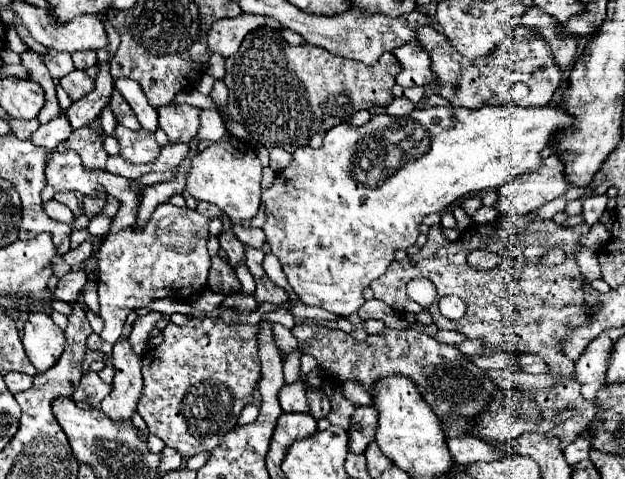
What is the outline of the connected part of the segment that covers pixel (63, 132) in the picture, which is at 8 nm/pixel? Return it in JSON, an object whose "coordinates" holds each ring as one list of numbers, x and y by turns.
{"coordinates":[[61,111,55,119,51,119,49,123,41,125,35,133,33,133,33,143,39,147,45,147,47,151,55,151,59,141,65,141,69,135,73,133,73,127,69,125,69,121,65,121,65,111]]}

